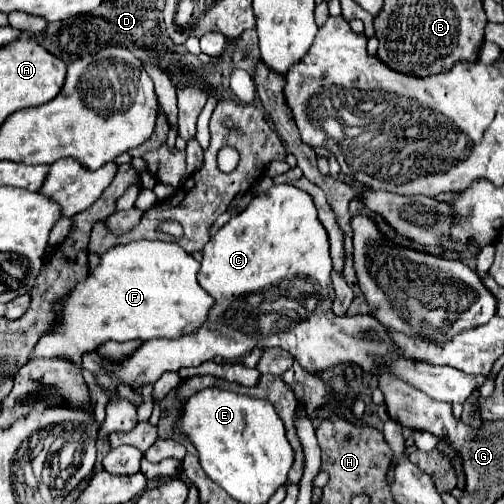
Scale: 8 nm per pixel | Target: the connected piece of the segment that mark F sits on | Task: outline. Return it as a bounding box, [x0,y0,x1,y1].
[29,240,213,366]

